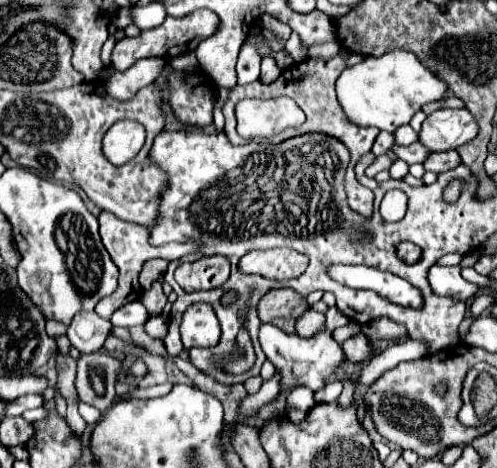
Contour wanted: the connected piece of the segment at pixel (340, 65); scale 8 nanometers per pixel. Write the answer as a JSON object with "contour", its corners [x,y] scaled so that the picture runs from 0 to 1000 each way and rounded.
{"contour":[[[686,103],[682,115],[670,120],[670,124],[662,124],[662,128],[650,128],[650,124],[618,124],[618,128],[610,128],[610,132],[602,132],[602,137],[586,137],[581,145],[573,145],[573,150],[565,154],[565,162],[561,162],[549,179],[529,179],[529,175],[521,175],[521,171],[509,175],[509,179],[497,179],[497,184],[481,184],[481,179],[477,179],[477,184],[465,192],[465,205],[461,205],[461,214],[457,214],[453,231],[449,231],[449,244],[453,244],[453,286],[461,291],[465,308],[489,308],[489,303],[485,303],[485,291],[481,291],[477,278],[473,278],[473,222],[477,222],[481,214],[489,214],[489,209],[509,209],[509,205],[513,205],[513,209],[533,209],[533,205],[537,205],[537,209],[586,205],[586,209],[602,222],[602,231],[614,239],[618,256],[614,256],[614,265],[606,265],[602,274],[577,274],[577,278],[565,282],[561,291],[545,295],[545,303],[557,308],[557,303],[569,303],[569,299],[577,299],[577,295],[586,295],[586,291],[610,286],[610,282],[650,282],[650,286],[666,286],[666,291],[690,299],[690,308],[698,308],[698,316],[702,316],[702,325],[706,325],[692,387],[702,436],[706,436],[706,444],[710,444],[714,453],[722,453],[722,457],[730,457],[730,462],[746,462],[746,453],[751,453],[751,423],[755,423],[755,419],[751,419],[751,410],[746,410],[746,427],[742,427],[742,402],[720,391],[712,359],[714,350],[718,350],[718,342],[722,342],[730,329],[738,329],[738,325],[746,321],[746,312],[751,312],[751,303],[755,303],[755,295],[759,295],[759,286],[763,286],[763,274],[726,274],[726,269],[710,265],[710,261],[694,248],[686,222],[678,218],[678,205],[674,205],[674,171],[678,171],[682,158],[698,145],[698,120],[702,120],[702,115],[706,115],[702,107]]]}

